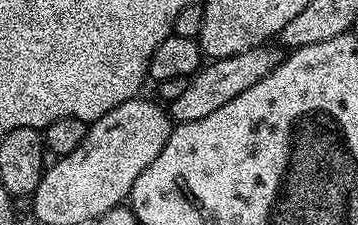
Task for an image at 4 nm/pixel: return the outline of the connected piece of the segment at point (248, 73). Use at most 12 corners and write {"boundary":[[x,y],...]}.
{"boundary":[[254,47],[212,59],[169,104],[176,124],[201,121],[257,85],[280,52]]}

